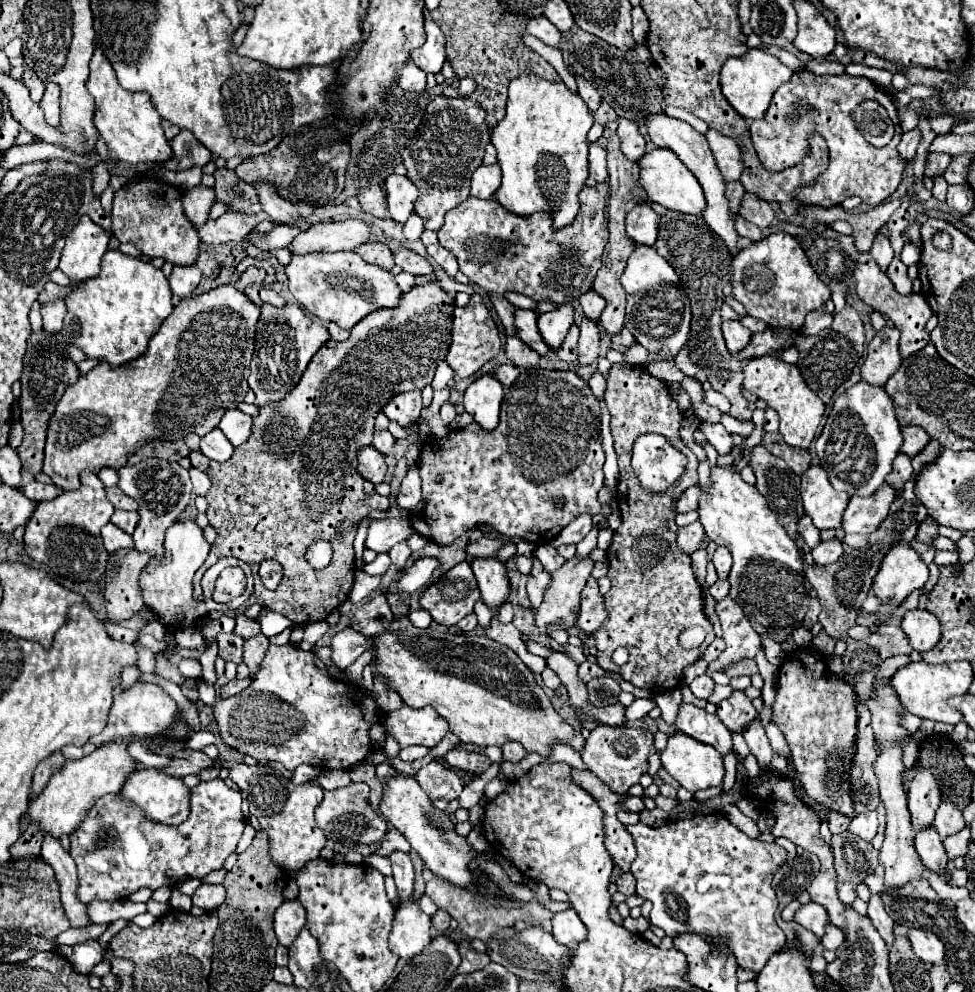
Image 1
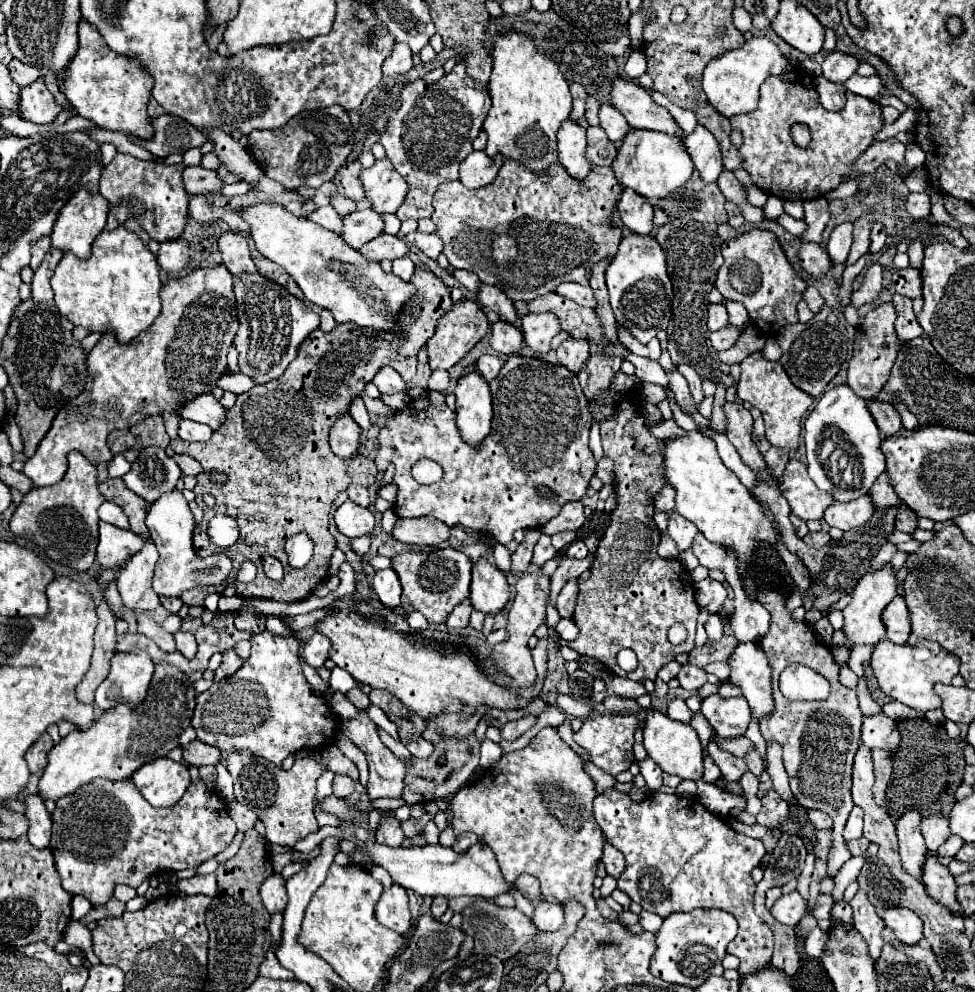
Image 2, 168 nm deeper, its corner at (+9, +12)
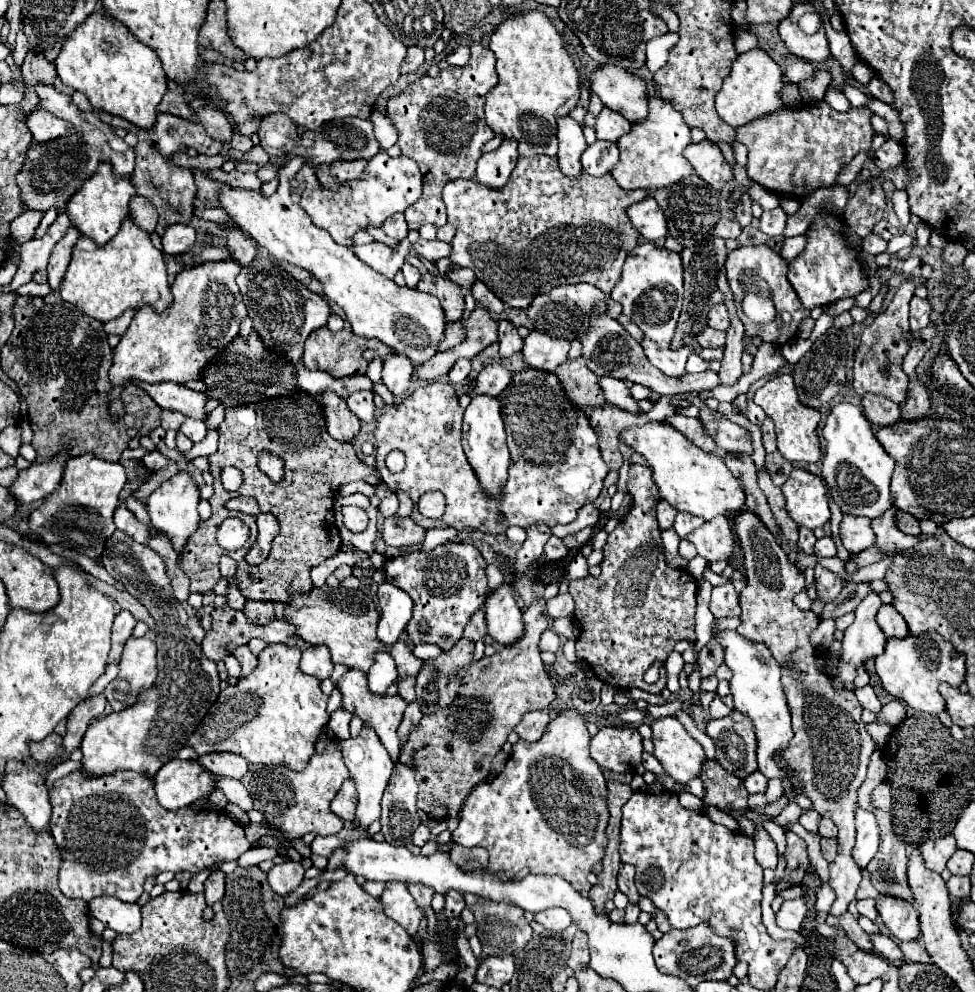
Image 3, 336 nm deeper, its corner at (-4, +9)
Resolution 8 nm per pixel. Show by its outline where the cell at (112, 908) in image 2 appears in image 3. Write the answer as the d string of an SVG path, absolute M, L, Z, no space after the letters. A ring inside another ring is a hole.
M98 896L88 902L90 916L98 918L106 928L118 934L132 934L140 928L140 906L128 904L112 896Z

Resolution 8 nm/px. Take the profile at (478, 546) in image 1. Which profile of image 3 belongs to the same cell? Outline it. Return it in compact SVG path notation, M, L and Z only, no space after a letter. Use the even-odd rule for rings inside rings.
M390 516L384 518L382 524L382 540L386 542L386 546L394 546L394 548L412 548L418 546L424 538L426 530L420 528L412 518L402 518L402 516Z

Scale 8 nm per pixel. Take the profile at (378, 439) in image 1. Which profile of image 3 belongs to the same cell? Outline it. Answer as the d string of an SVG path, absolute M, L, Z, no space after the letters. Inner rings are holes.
M364 390L364 392L354 392L348 396L346 404L350 408L350 412L354 412L360 420L364 422L372 422L374 420L374 392Z

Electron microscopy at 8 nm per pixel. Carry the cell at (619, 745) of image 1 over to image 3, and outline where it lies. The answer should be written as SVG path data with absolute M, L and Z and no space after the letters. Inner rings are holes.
M604 726L592 738L590 756L602 770L612 770L618 774L634 772L642 764L642 736L634 726L614 728Z

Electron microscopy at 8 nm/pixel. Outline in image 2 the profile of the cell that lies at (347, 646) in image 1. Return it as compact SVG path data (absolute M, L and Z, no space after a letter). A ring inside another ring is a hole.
M315 633L305 645L303 659L311 667L321 667L329 659L329 639L325 639L325 635L321 633Z

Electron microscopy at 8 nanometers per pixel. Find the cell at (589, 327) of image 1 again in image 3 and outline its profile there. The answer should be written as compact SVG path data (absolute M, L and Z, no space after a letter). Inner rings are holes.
M584 358L566 360L554 374L560 378L566 390L566 398L576 410L586 412L590 408L602 408L606 404L598 386L598 376L586 368Z

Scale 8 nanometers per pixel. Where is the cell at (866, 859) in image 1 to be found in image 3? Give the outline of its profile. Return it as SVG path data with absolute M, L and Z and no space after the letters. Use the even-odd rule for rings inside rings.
M822 838L820 846L822 846L822 856L828 862L832 862L836 858L836 838Z

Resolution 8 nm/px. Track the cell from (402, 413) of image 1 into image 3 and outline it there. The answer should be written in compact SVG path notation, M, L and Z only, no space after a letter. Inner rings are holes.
M388 354L384 360L382 382L394 396L402 396L410 384L412 372L414 368L404 354Z

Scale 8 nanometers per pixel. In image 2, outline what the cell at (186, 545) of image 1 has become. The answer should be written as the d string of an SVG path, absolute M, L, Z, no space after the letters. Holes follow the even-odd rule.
M171 491L171 493L161 495L149 507L147 517L145 517L145 525L149 527L151 539L155 541L157 549L159 549L159 555L161 555L159 561L157 561L157 567L155 567L155 575L153 575L153 589L155 589L155 593L163 595L163 597L179 597L183 591L195 589L195 583L197 583L195 571L201 569L201 567L205 569L211 563L201 559L195 553L195 547L193 547L195 519L193 519L189 503L181 495L181 491Z

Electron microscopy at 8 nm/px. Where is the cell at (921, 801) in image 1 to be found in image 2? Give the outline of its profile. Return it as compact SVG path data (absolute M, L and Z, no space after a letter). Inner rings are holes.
M907 811L901 819L897 819L897 837L899 837L899 855L907 873L921 877L921 869L925 863L925 839L921 835L921 815L917 811Z

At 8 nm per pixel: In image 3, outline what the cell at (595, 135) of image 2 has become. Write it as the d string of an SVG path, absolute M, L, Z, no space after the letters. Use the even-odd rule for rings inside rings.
M594 142L582 152L582 168L590 176L604 176L618 162L618 146L612 142Z

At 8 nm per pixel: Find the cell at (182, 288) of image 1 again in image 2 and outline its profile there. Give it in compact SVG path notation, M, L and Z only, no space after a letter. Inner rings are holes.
M181 237L181 239L175 239L175 241L161 243L157 261L159 261L159 265L161 265L161 269L165 273L169 273L169 275L181 273L189 265L189 261L191 261L187 241Z

